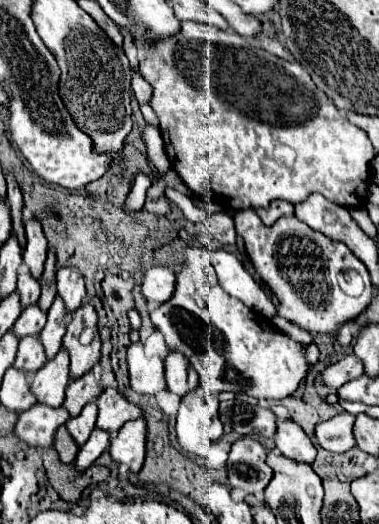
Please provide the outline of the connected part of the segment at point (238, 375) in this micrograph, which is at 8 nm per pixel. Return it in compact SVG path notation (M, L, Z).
M189 246L185 250L185 264L177 270L175 294L157 312L151 312L151 320L155 328L165 334L169 350L181 350L191 366L199 372L207 400L215 398L223 390L231 390L235 394L245 392L253 398L289 398L301 380L311 372L311 364L305 358L305 344L281 334L267 320L263 320L263 316L257 316L257 312L247 308L241 300L229 296L213 272L209 252L199 246Z

